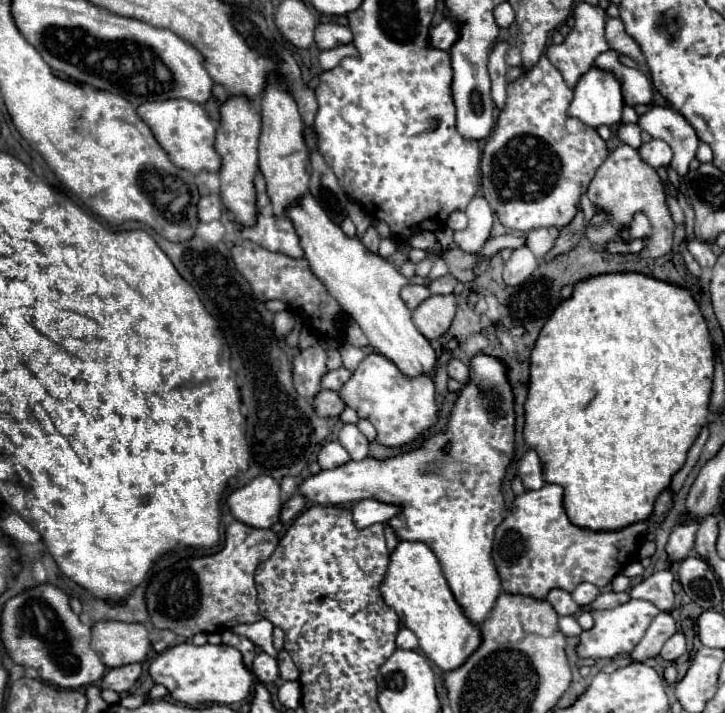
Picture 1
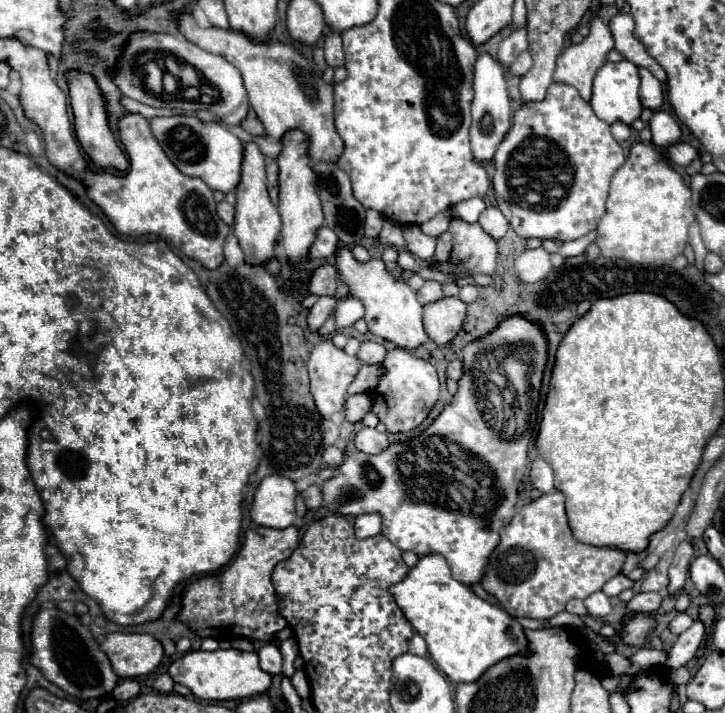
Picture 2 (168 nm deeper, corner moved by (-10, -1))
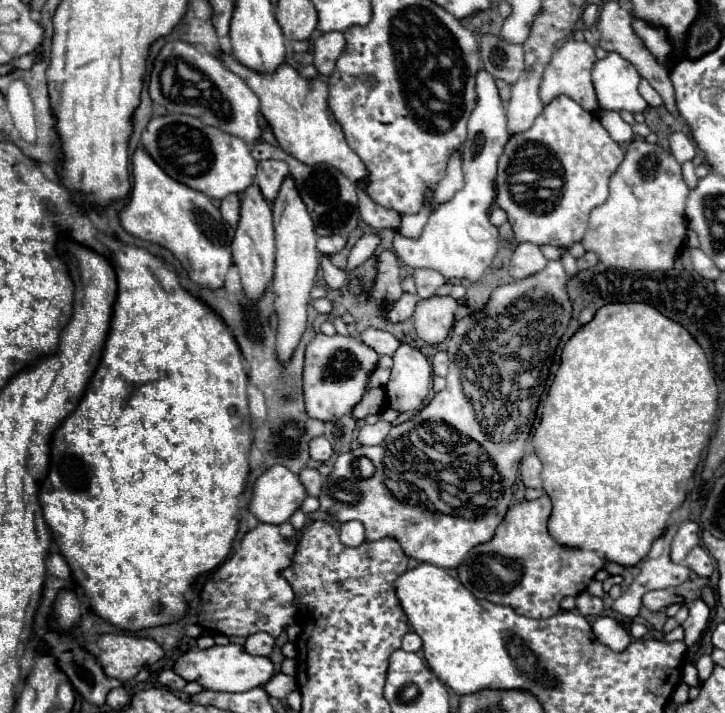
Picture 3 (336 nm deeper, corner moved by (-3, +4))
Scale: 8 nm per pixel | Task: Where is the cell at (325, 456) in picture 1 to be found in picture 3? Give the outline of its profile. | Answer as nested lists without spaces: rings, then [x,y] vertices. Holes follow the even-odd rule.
[[[324,436],[314,438],[310,442],[310,458],[318,460],[318,462],[328,462],[332,458],[332,446]]]

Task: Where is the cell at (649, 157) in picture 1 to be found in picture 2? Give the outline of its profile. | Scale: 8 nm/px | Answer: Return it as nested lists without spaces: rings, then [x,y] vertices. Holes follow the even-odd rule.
[[[679,141],[679,143],[675,143],[675,145],[669,147],[669,159],[671,159],[675,165],[687,167],[687,165],[689,165],[693,159],[697,159],[697,157],[699,157],[699,151],[697,151],[693,145],[689,145],[689,143]]]

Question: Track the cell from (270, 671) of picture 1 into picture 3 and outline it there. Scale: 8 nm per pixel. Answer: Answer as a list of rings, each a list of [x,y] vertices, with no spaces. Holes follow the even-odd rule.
[[[258,632],[258,634],[252,634],[246,638],[244,648],[252,656],[270,656],[270,652],[274,648],[274,638],[266,632]]]

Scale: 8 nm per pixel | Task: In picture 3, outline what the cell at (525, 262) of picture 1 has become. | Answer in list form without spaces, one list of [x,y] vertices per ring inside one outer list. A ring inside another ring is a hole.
[[[518,244],[516,250],[512,252],[512,260],[510,260],[510,276],[514,280],[520,278],[528,278],[532,274],[538,274],[540,270],[544,270],[546,266],[546,258],[542,256],[540,248],[536,244]]]

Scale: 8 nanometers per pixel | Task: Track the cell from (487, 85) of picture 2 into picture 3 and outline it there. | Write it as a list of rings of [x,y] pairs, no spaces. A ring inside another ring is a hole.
[[[478,70],[476,74],[476,108],[470,114],[468,120],[468,136],[466,142],[462,146],[462,170],[464,170],[464,188],[460,192],[456,192],[456,196],[446,202],[440,204],[434,214],[430,214],[422,236],[412,240],[412,238],[402,238],[400,234],[396,234],[394,238],[394,252],[398,254],[398,258],[410,266],[410,268],[432,268],[436,272],[440,272],[446,280],[452,278],[466,278],[470,282],[476,282],[484,276],[484,272],[490,268],[492,258],[496,256],[498,250],[498,228],[492,226],[488,222],[488,210],[494,202],[494,180],[496,180],[496,162],[504,150],[504,144],[508,142],[510,134],[506,128],[506,108],[504,102],[500,100],[498,88],[496,88],[496,80],[488,70]]]

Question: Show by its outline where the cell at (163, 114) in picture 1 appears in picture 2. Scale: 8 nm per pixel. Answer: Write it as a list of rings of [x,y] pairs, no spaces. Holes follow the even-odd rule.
[[[155,117],[151,131],[167,159],[187,177],[203,179],[213,191],[235,191],[241,179],[245,143],[219,123],[203,123],[197,117]]]

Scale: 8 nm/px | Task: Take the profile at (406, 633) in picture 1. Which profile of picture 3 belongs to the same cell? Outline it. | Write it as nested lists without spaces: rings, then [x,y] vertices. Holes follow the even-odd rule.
[[[408,632],[408,634],[404,636],[404,640],[402,640],[402,648],[404,648],[406,652],[418,652],[418,650],[422,648],[420,636],[418,636],[416,632]]]

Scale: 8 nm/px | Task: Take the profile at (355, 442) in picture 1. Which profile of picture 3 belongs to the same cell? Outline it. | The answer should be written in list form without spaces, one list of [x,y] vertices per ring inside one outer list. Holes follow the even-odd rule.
[[[378,420],[374,426],[364,426],[364,428],[360,428],[360,432],[358,432],[358,444],[362,444],[362,446],[372,446],[372,444],[380,444],[386,436],[388,436],[388,432],[390,432],[390,424],[388,422],[382,422],[382,420]]]

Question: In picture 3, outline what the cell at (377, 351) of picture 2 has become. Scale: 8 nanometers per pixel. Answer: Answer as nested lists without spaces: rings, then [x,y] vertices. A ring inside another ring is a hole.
[[[368,328],[368,330],[360,332],[358,338],[360,338],[362,344],[372,348],[380,356],[384,356],[384,354],[392,356],[396,352],[396,348],[400,346],[400,342],[392,334],[384,332],[384,330],[376,330],[376,328]]]

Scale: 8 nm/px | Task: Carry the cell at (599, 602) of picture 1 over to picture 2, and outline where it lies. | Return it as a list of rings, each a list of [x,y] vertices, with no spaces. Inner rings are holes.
[[[637,593],[627,605],[629,609],[639,611],[639,613],[657,613],[661,603],[663,603],[661,593]]]

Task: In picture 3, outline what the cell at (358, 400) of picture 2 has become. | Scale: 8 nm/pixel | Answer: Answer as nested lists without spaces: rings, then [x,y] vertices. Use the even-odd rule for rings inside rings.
[[[370,388],[362,396],[362,400],[354,406],[352,418],[360,420],[360,418],[366,418],[368,414],[378,414],[382,410],[382,404],[384,404],[384,390],[382,388]]]

